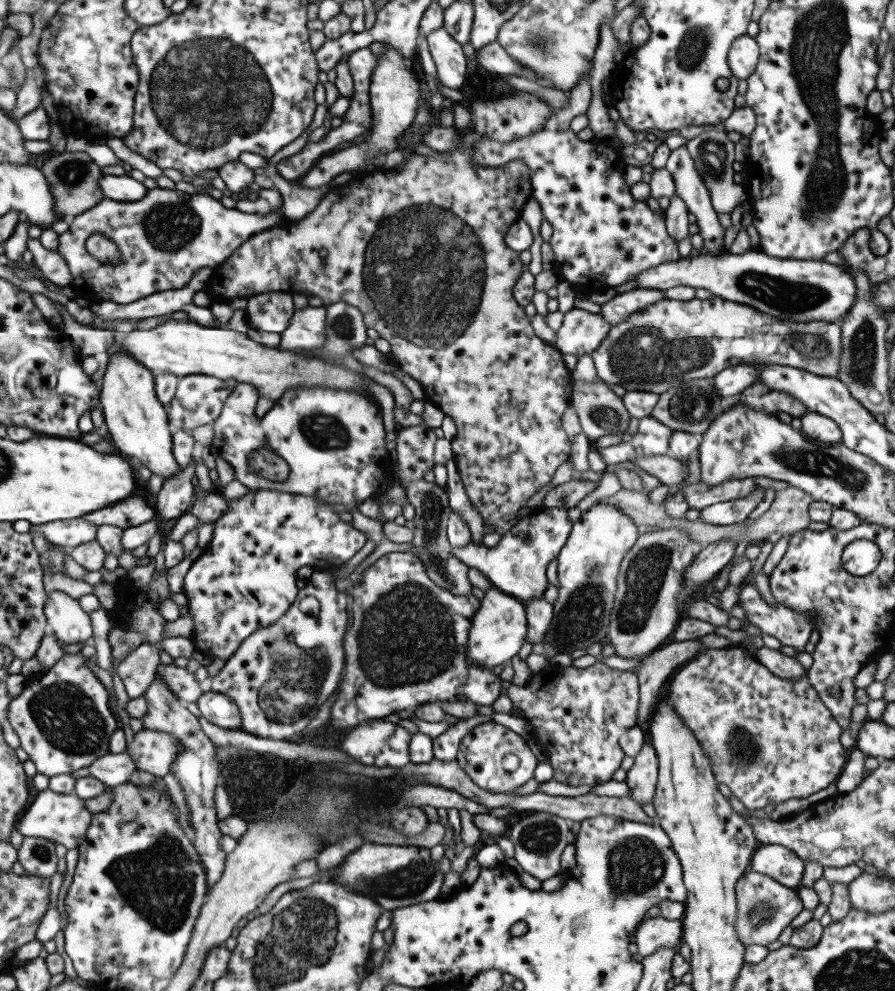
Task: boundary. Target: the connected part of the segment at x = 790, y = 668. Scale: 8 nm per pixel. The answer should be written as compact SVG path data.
M763 647L757 650L755 657L770 673L784 680L798 680L802 676L807 676L801 664L792 656L786 656L779 650Z

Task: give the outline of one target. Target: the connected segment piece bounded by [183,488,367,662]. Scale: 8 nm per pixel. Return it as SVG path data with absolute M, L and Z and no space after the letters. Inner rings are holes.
M257 488L248 495L229 500L229 507L215 520L213 537L188 570L183 585L190 617L194 620L191 642L195 651L210 659L228 661L242 641L256 631L268 629L284 617L299 593L297 572L302 566L318 571L338 570L341 564L358 554L366 535L338 517L329 503L319 496L292 494L286 490Z

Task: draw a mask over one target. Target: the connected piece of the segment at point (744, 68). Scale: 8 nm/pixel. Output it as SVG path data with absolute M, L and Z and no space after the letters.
M747 34L736 38L727 56L731 73L740 80L747 79L756 70L759 60L758 43Z

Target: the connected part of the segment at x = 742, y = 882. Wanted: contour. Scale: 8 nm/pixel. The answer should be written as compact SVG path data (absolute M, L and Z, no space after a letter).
M748 870L735 884L737 899L737 915L735 918L735 931L737 937L747 947L750 944L768 946L770 942L778 940L780 934L790 922L804 910L797 890L788 888L776 879L765 874Z

